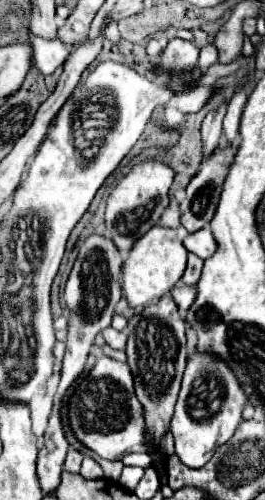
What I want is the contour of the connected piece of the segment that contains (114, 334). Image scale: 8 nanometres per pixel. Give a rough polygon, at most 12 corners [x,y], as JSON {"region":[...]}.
{"region":[[107,327],[103,337],[109,347],[125,349],[127,333]]}

